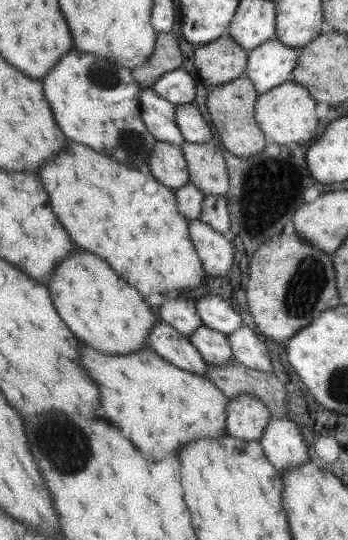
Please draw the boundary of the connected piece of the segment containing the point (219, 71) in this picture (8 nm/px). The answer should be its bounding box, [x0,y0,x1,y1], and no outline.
[193,33,247,86]

